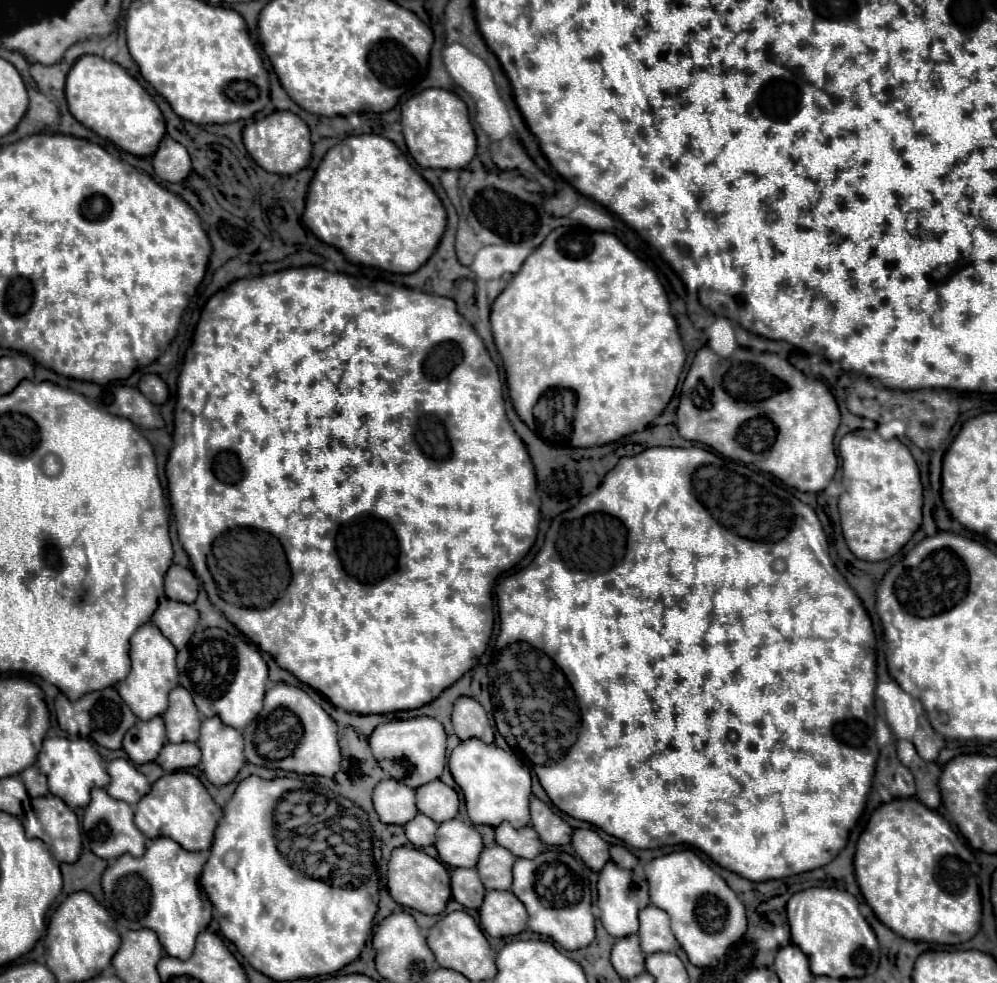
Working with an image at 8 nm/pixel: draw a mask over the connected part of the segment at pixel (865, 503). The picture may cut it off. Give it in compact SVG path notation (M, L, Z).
M857 431L841 439L839 455L843 459L839 515L847 547L863 561L893 557L921 525L923 485L911 451L899 439L887 441L877 431Z

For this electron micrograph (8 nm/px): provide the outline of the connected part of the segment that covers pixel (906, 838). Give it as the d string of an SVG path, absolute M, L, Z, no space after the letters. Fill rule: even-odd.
M913 797L893 799L875 809L855 849L855 877L865 901L889 929L911 941L959 945L979 931L981 899L973 865L975 857L959 841L951 823Z

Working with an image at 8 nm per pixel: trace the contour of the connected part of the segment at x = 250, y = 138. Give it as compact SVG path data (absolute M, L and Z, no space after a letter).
M275 111L267 115L261 121L249 123L243 129L243 143L249 151L249 155L269 173L279 173L279 175L293 175L307 167L309 157L311 157L311 135L309 127L301 117L297 117L291 111Z

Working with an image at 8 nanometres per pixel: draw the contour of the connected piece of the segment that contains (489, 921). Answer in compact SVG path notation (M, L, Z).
M487 891L479 909L479 921L487 935L511 937L525 931L527 911L511 891Z

